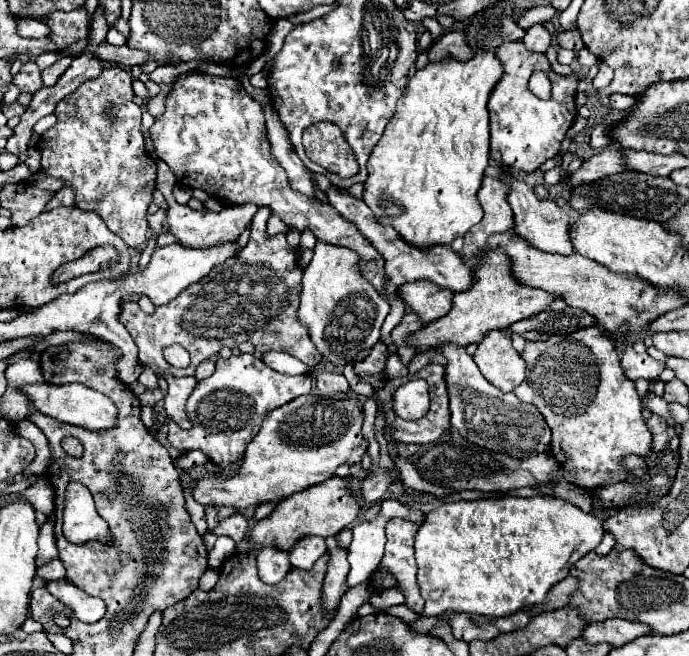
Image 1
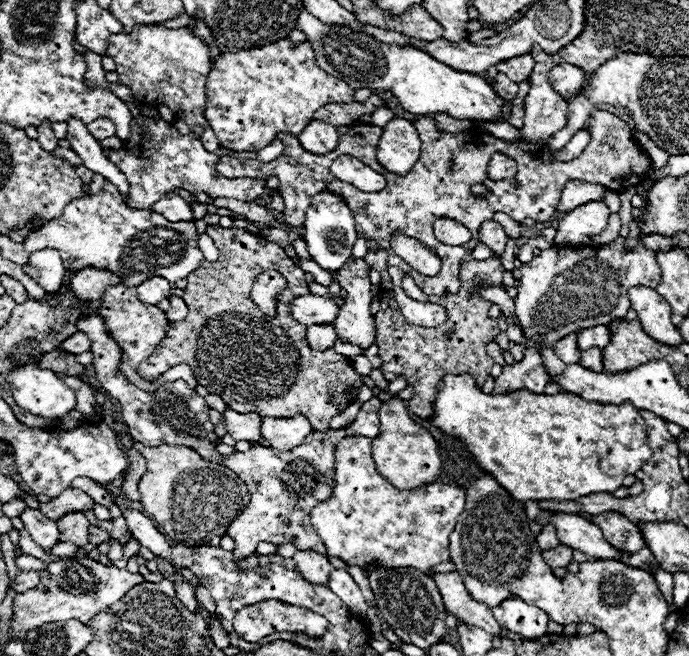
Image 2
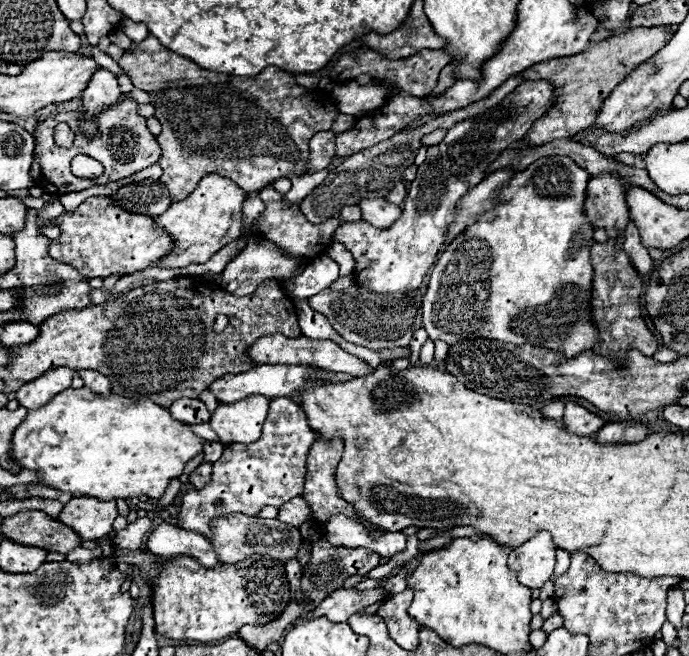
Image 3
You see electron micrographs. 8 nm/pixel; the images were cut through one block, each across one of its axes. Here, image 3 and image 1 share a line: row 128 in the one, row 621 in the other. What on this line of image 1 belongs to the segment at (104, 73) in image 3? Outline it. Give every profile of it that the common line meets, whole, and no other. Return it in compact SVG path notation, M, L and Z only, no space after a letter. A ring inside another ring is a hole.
M70 580L46 582L46 590L64 604L68 604L80 622L98 622L104 616L104 602L100 598L88 596Z

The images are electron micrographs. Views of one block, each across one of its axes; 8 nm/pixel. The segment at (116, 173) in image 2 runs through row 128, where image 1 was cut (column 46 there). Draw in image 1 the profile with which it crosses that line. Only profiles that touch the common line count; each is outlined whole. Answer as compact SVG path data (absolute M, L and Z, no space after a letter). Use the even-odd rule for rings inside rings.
M60 56L52 66L42 70L42 84L44 86L54 86L54 82L58 82L58 78L64 74L64 70L70 66L72 56Z

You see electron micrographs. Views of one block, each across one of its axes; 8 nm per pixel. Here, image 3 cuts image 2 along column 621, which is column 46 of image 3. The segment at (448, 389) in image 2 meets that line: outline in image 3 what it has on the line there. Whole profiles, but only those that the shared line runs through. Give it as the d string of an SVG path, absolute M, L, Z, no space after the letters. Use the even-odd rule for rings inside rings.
M66 388L64 392L56 394L46 406L38 408L38 410L28 410L26 418L20 422L20 426L12 432L12 440L10 440L10 458L12 462L16 462L18 466L26 468L26 470L32 470L40 480L42 480L42 486L48 486L48 488L54 488L54 490L60 490L60 492L68 492L68 494L74 494L74 492L80 492L82 496L90 496L90 498L98 498L98 500L116 500L116 498L134 498L134 496L150 496L150 498L160 498L164 494L164 490L168 488L170 480L172 478L178 478L186 466L188 460L192 460L198 452L202 452L202 438L198 438L196 434L190 432L188 424L184 422L178 422L170 416L170 412L158 404L154 404L152 400L130 400L130 398L122 398L122 396L116 396L116 394L110 394L110 396L100 396L100 394L94 394L86 388Z

